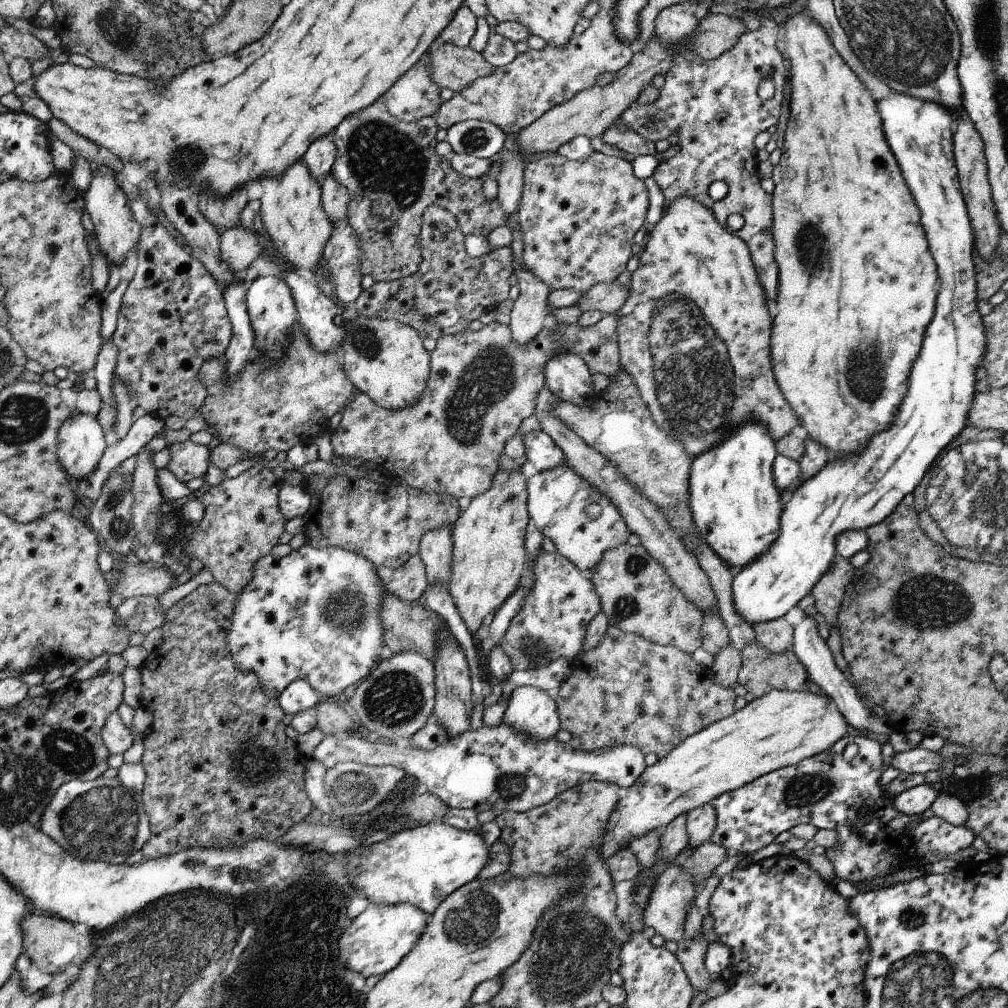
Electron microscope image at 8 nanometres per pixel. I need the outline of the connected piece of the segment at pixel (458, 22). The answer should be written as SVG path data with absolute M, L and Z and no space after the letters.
M462 5L453 16L452 22L440 33L438 42L468 47L470 39L476 32L476 18L469 7Z

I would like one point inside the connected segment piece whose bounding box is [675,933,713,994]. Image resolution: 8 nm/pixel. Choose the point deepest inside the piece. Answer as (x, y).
(691, 953)

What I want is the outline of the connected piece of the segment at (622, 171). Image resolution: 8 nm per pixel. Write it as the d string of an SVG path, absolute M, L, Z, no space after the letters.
M594 150L587 159L572 160L562 156L556 152L554 155L527 161L524 169L524 180L522 188L522 196L518 202L518 210L516 214L519 229L522 232L523 254L522 262L525 268L530 271L538 280L542 280L551 291L558 289L576 290L576 292L584 292L595 284L612 284L618 276L626 270L628 260L632 258L632 242L634 234L642 228L646 222L646 212L648 212L648 189L644 185L644 181L634 176L632 163L616 156L609 156L602 152Z

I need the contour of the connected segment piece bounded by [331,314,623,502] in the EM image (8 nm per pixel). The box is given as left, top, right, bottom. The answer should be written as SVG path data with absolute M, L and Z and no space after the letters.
M604 315L596 324L579 326L578 323L556 323L549 331L542 328L528 346L518 346L512 340L510 326L494 321L476 332L464 332L441 336L430 353L430 378L422 398L402 410L386 410L372 402L367 394L360 393L345 409L343 420L331 433L333 454L344 458L360 458L364 462L386 468L402 482L422 492L434 492L454 496L467 502L484 494L492 484L492 478L500 470L500 456L504 453L506 441L518 433L524 418L534 414L538 392L546 384L545 364L560 352L580 356L592 374L600 373L614 378L623 368L618 348L618 316Z

